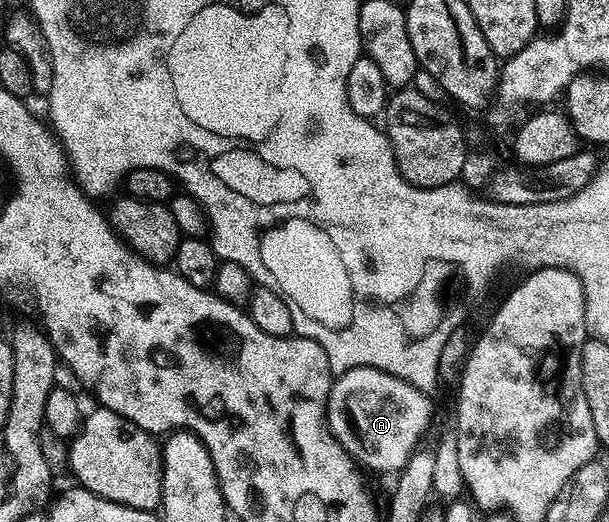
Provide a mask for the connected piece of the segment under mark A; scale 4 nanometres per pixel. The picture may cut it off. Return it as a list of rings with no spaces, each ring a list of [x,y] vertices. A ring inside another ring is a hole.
[[[358,366],[332,381],[327,427],[360,467],[394,475],[403,469],[431,426],[431,402],[427,398],[424,391],[389,372]]]

